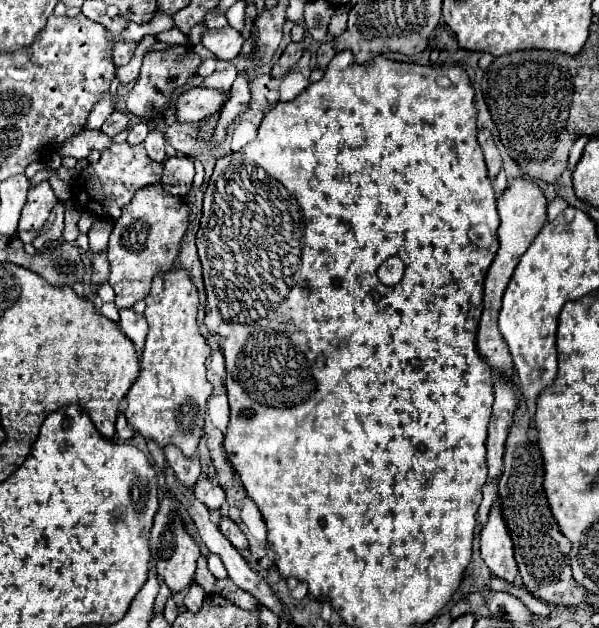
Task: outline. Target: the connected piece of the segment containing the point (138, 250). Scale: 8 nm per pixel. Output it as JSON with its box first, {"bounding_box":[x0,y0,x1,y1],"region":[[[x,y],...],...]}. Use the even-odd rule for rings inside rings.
{"bounding_box":[109,182,189,308],"region":[[[161,182],[147,186],[135,194],[131,204],[123,208],[123,214],[113,224],[109,240],[109,284],[115,290],[117,308],[133,306],[137,300],[145,298],[151,290],[151,282],[157,274],[169,272],[179,254],[181,238],[187,232],[189,206],[185,198],[171,196],[163,190]]]}

